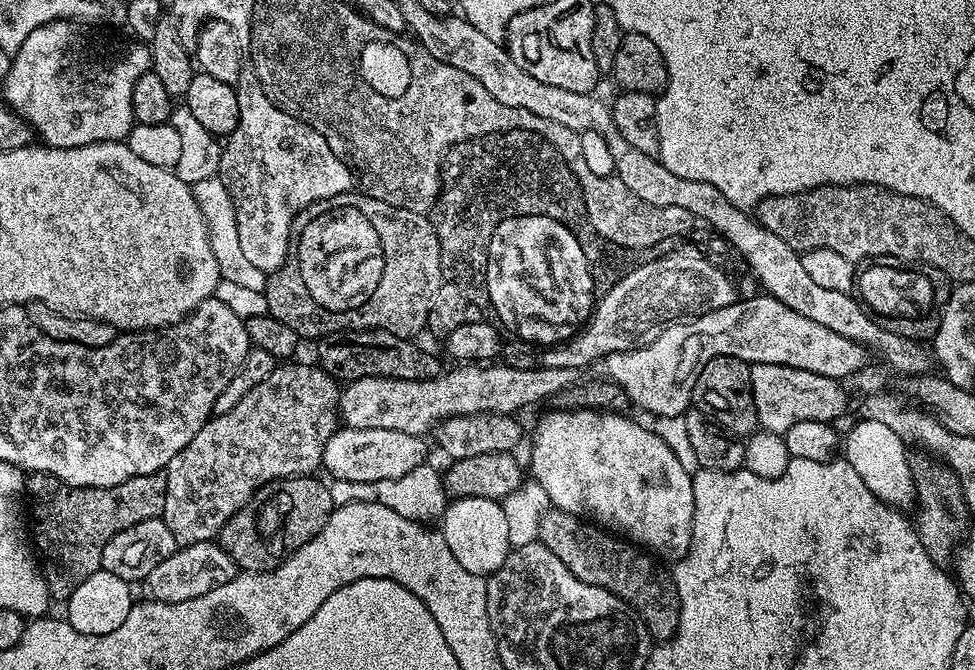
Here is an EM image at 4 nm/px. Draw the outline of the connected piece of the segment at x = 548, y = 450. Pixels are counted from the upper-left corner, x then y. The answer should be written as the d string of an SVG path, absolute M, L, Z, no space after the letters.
M616 410L555 411L546 413L537 422L536 433L532 436L530 476L546 490L549 505L581 518L597 516L592 518L609 529L619 530L631 543L657 557L685 556L692 541L693 473L684 469L675 450L658 433L643 428L638 421L624 416L628 414Z

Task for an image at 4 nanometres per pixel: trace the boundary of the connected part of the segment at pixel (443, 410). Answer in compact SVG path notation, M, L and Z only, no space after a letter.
M456 366L453 372L441 371L432 380L395 380L381 376L367 376L351 381L340 396L339 419L349 428L381 428L382 430L402 430L402 434L424 436L433 426L448 416L469 416L479 412L519 413L519 408L536 404L547 396L555 397L569 387L574 376L571 368L510 368L499 366Z

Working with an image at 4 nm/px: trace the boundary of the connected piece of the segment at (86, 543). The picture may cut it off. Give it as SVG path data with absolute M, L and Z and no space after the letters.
M158 471L154 474L126 478L126 482L118 482L118 486L83 488L67 484L57 476L45 472L34 472L26 480L26 500L30 505L30 536L42 561L49 597L53 601L66 602L74 594L76 587L81 586L86 578L101 569L102 550L106 550L106 542L110 542L114 534L130 530L130 526L138 526L138 522L159 520L163 517L166 506L166 478L163 471Z

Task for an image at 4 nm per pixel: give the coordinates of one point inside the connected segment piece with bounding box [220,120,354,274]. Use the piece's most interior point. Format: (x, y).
(273, 175)

